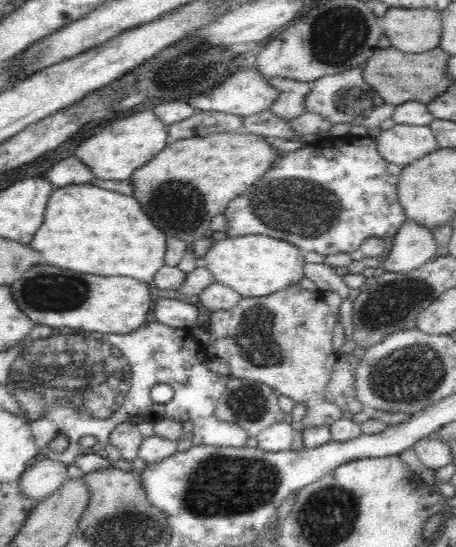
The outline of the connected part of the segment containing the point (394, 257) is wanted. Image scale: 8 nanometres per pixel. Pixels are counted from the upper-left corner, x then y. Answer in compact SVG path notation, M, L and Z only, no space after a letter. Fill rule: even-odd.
M406 220L393 236L393 246L386 259L380 263L382 271L407 273L419 269L440 252L431 230L425 226Z

